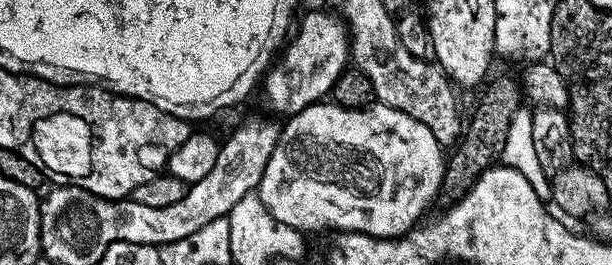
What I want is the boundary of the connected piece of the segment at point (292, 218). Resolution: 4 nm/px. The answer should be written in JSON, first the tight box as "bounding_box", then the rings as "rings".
{"bounding_box":[257,100,447,238],"rings":[[[333,100],[313,102],[299,114],[289,115],[284,125],[278,131],[278,143],[272,148],[272,156],[268,156],[268,166],[264,168],[264,176],[257,188],[257,195],[276,220],[281,224],[290,225],[292,229],[301,232],[308,230],[322,230],[327,226],[330,232],[349,232],[352,234],[367,234],[373,238],[401,238],[407,232],[419,225],[422,213],[439,197],[442,188],[442,177],[445,175],[447,159],[444,157],[444,147],[432,136],[432,132],[420,123],[391,106],[371,104],[360,110],[345,110]]]}

